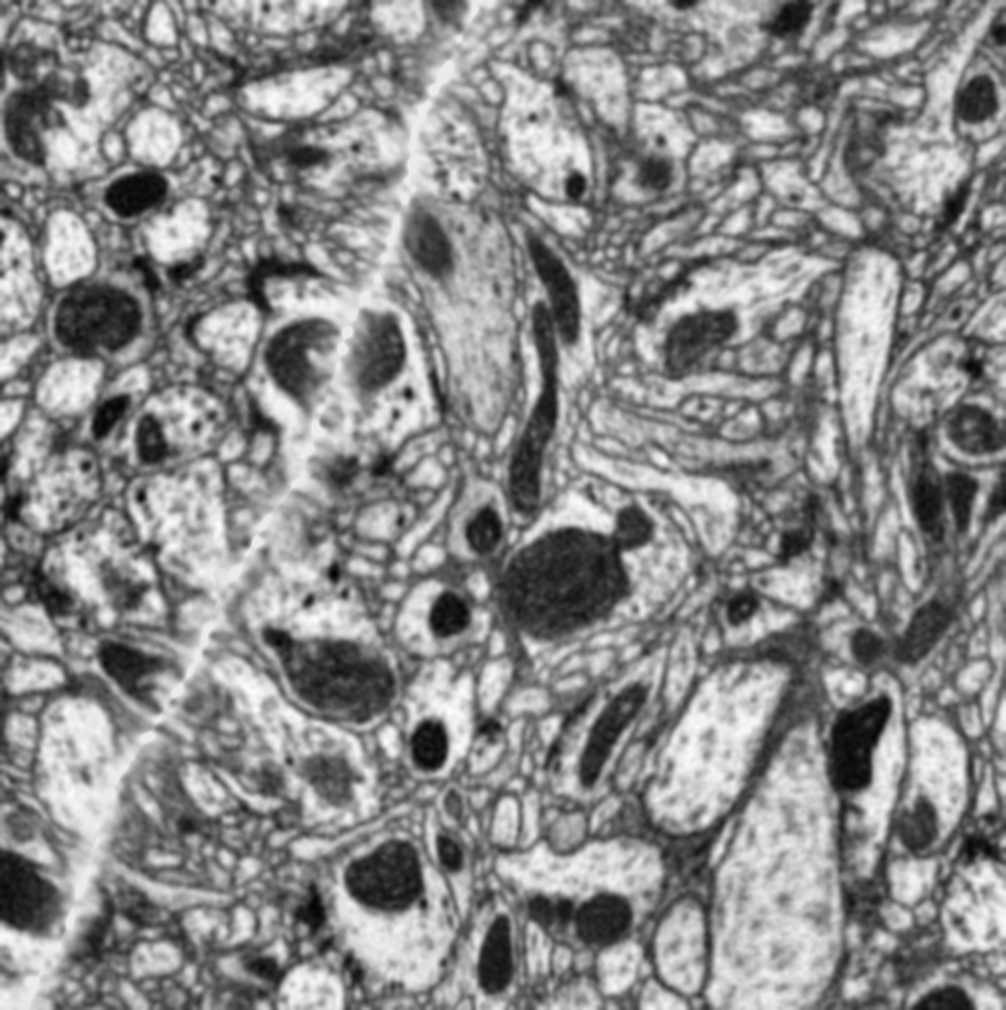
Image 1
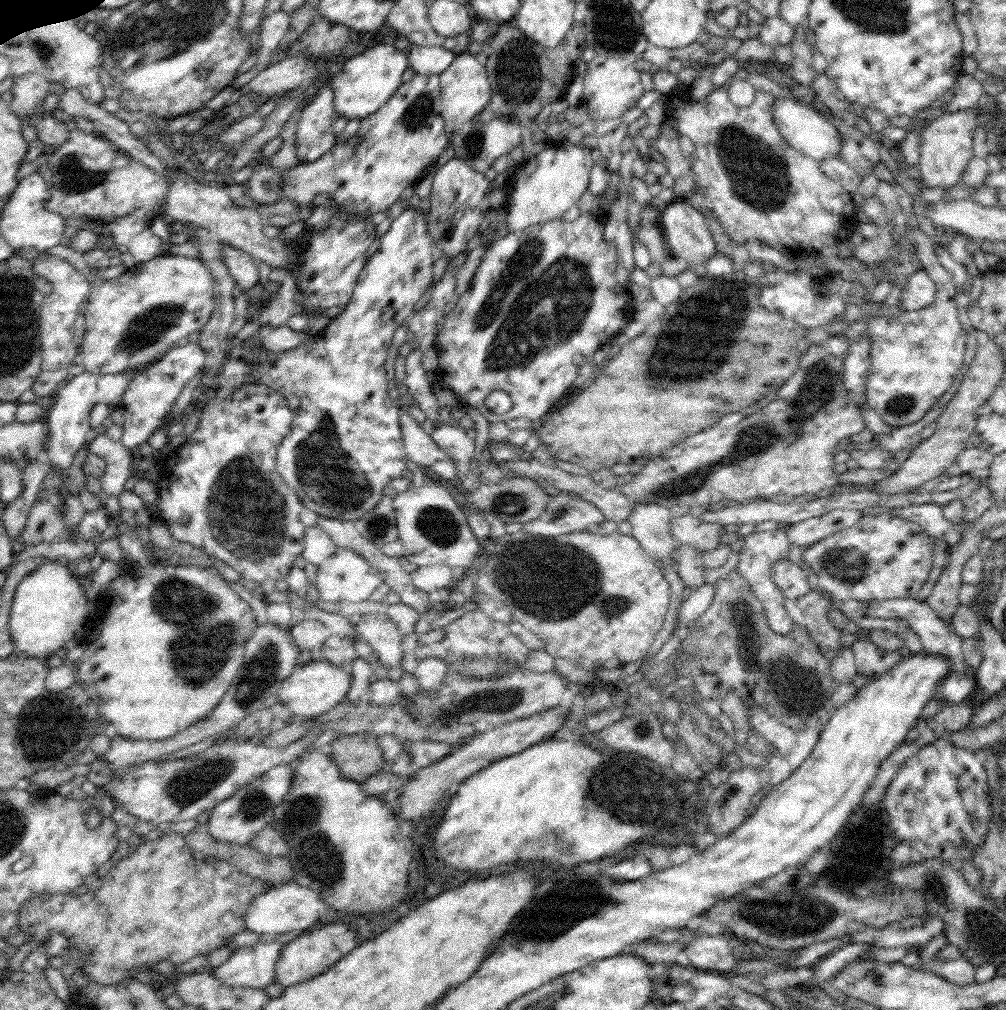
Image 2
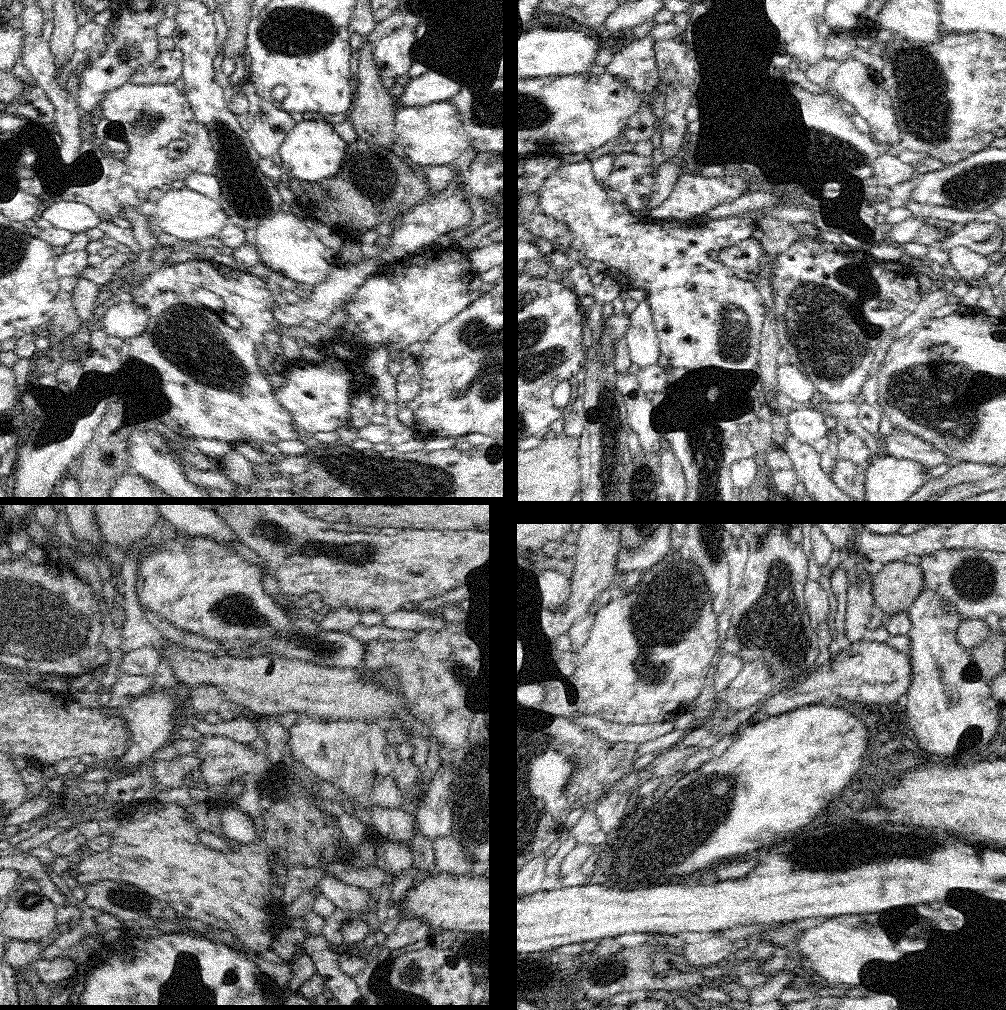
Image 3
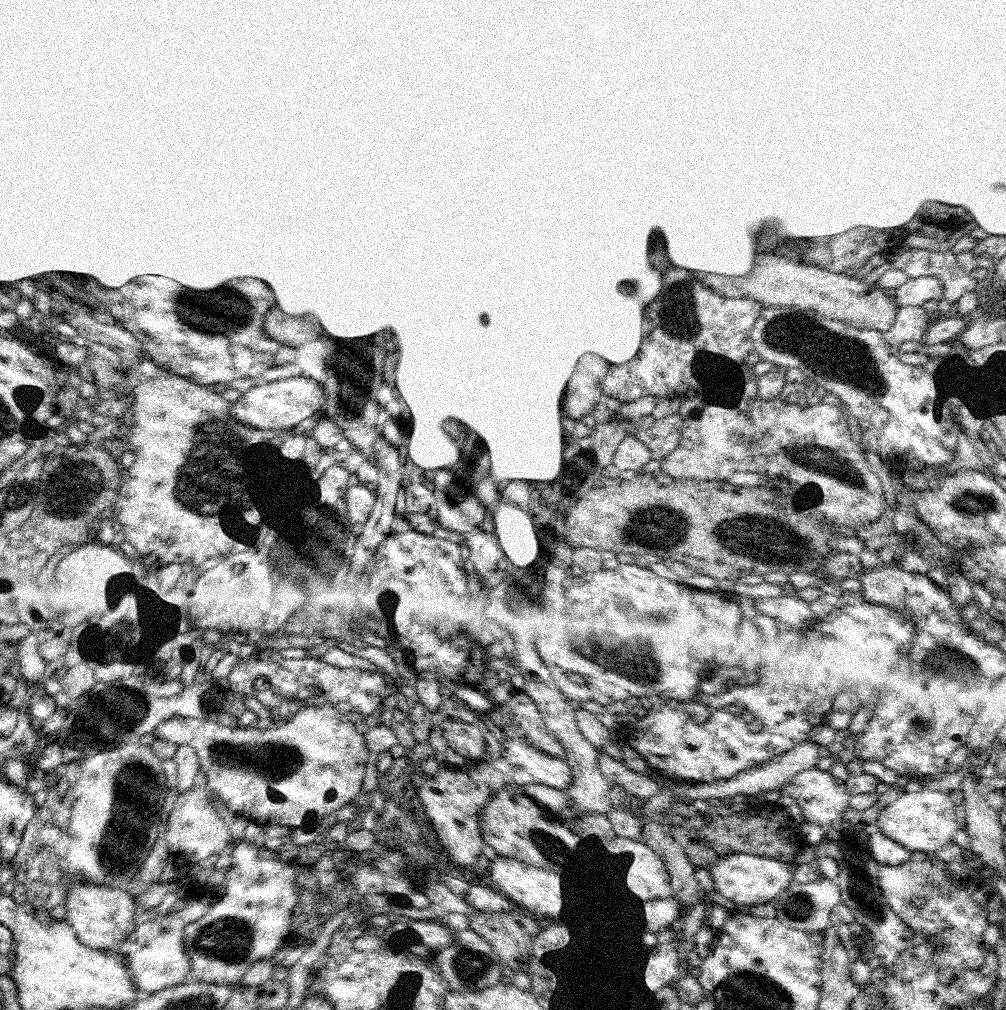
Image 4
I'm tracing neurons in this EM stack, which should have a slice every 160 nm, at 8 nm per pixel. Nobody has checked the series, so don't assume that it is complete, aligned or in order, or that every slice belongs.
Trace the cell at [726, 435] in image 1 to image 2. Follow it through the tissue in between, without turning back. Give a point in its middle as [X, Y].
[764, 549]

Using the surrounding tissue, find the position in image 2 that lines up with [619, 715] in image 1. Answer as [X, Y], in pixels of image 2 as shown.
[476, 704]

